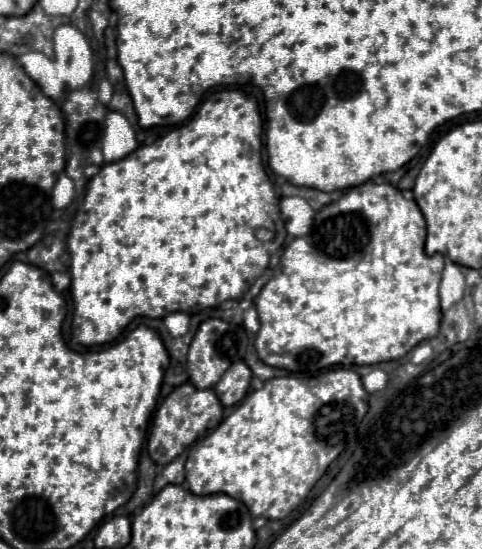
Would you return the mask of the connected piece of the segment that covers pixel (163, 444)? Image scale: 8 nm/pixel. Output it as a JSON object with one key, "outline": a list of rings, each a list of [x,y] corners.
{"outline":[[[191,383],[179,385],[163,399],[159,409],[155,411],[149,441],[147,441],[149,457],[161,467],[171,463],[179,453],[183,453],[183,449],[195,443],[201,435],[215,429],[221,423],[221,419],[223,419],[223,407],[213,389],[201,391],[201,389],[195,389]]]}

